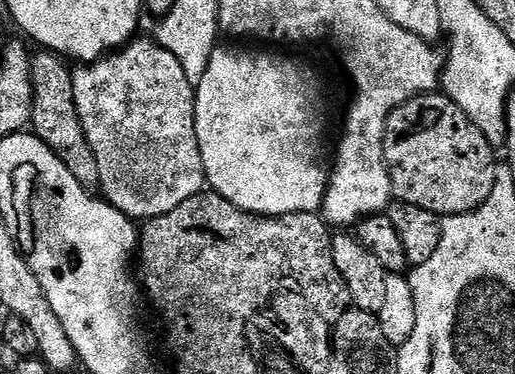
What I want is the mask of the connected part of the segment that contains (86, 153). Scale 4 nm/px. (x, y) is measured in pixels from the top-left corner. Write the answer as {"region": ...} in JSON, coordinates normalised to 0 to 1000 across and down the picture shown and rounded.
{"region":[[[76,136],[60,166],[60,217],[68,225],[68,286],[60,299],[58,342],[85,377],[97,406],[111,412],[134,447],[134,457],[177,511],[192,492],[188,414],[173,393],[173,372],[150,297],[150,265],[142,265],[142,193],[130,184],[132,166],[105,136]]]}

